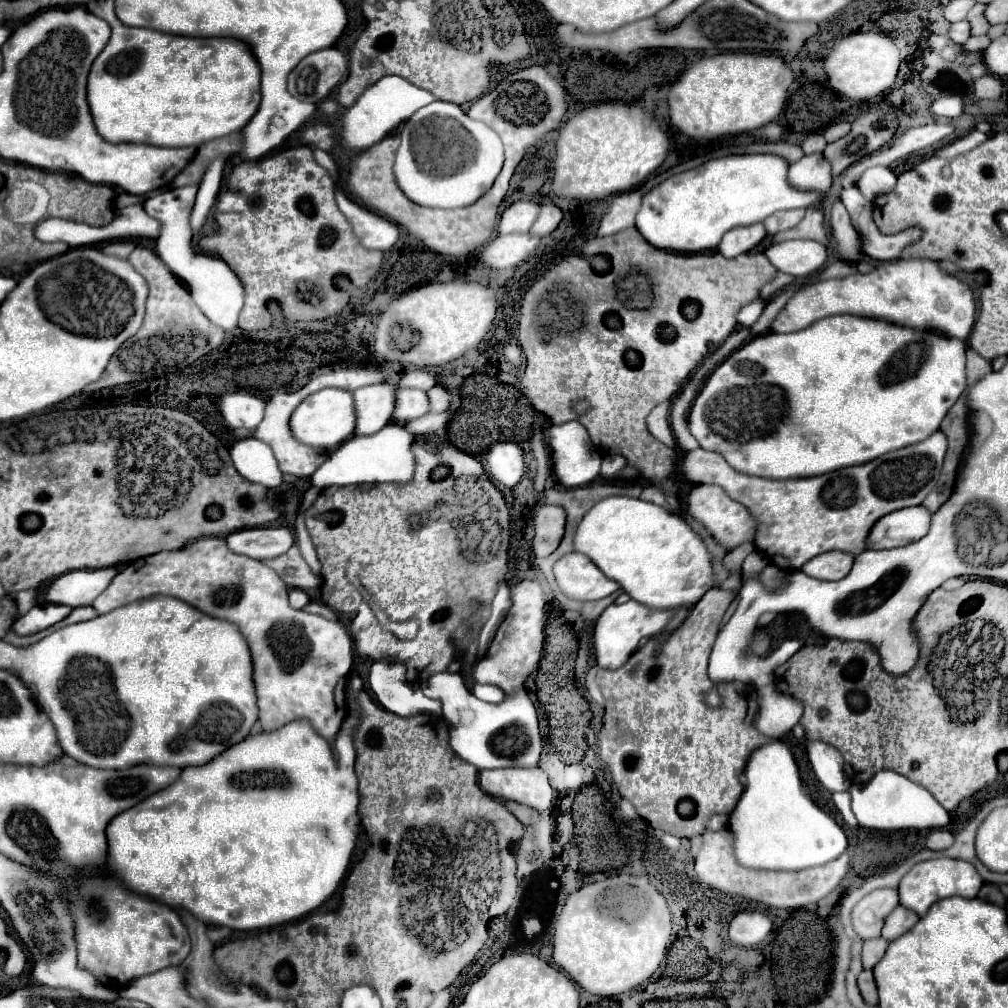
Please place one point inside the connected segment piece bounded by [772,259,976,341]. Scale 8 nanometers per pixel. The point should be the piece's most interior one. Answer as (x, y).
(918, 293)

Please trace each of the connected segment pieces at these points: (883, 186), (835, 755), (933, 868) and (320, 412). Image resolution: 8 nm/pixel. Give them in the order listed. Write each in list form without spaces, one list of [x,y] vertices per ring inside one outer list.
[[[870,167],[858,181],[860,193],[874,201],[878,195],[886,195],[896,187],[896,175],[888,167]]]
[[[808,741],[806,753],[808,753],[808,761],[812,765],[816,779],[830,793],[848,789],[848,781],[846,781],[844,769],[842,769],[844,761],[842,761],[842,755],[838,749],[834,749],[832,745],[828,745],[824,741]]]
[[[930,859],[930,861],[922,861],[922,863],[914,865],[910,869],[910,873],[906,873],[904,879],[900,881],[900,887],[898,887],[900,905],[904,905],[906,909],[924,917],[928,913],[930,905],[938,903],[940,899],[954,897],[954,895],[974,899],[982,885],[984,885],[982,877],[974,869],[974,865],[970,865],[968,861],[962,861],[962,859]]]
[[[322,389],[310,397],[306,397],[290,419],[292,433],[298,441],[334,451],[342,441],[354,435],[354,395],[346,389]]]

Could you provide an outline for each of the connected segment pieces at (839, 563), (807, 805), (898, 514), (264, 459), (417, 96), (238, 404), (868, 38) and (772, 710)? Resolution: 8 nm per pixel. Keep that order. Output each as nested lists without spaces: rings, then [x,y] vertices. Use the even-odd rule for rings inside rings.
[[[828,551],[822,553],[814,559],[810,559],[802,571],[814,579],[822,579],[822,581],[838,581],[842,577],[846,577],[850,573],[854,565],[854,557],[848,553],[840,553],[840,551]]]
[[[782,741],[768,743],[760,749],[756,749],[750,755],[750,761],[746,765],[746,779],[748,785],[730,813],[728,829],[734,835],[734,855],[740,865],[752,867],[752,869],[772,869],[772,871],[800,871],[808,867],[818,867],[828,861],[834,861],[844,853],[848,847],[848,837],[842,831],[842,827],[816,803],[804,793],[800,777],[798,777],[798,767],[796,761],[790,753],[790,749]]]
[[[922,505],[894,511],[888,517],[882,517],[872,527],[866,547],[878,551],[914,543],[930,531],[930,517],[932,513],[926,511]]]
[[[246,437],[236,441],[230,447],[230,455],[234,461],[234,467],[242,477],[246,477],[252,483],[260,483],[268,489],[274,489],[274,453],[270,445],[264,441],[258,441],[254,437]]]
[[[386,77],[386,83],[374,83],[370,85],[358,101],[346,109],[346,113],[340,117],[340,145],[342,149],[350,153],[358,153],[362,149],[368,149],[376,141],[384,139],[392,129],[396,129],[402,121],[410,119],[414,111],[420,107],[432,103],[436,97],[412,83],[408,83],[402,77]]]
[[[228,393],[220,399],[220,413],[228,429],[256,429],[262,421],[266,401],[248,393]]]
[[[882,31],[852,33],[832,49],[832,53],[826,57],[824,69],[828,73],[830,87],[840,95],[850,99],[870,99],[882,91],[888,91],[896,81],[900,69],[900,49]]]
[[[766,685],[758,689],[758,715],[756,729],[772,739],[780,739],[792,731],[792,727],[800,721],[804,713],[804,703],[794,699],[792,695],[780,693],[774,685]]]

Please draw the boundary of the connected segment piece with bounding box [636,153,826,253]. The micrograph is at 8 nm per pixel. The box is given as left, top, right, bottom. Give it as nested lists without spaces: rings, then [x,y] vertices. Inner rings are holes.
[[[726,155],[678,173],[642,197],[636,229],[654,247],[680,253],[716,249],[722,235],[740,225],[754,225],[776,211],[820,205],[826,193],[802,193],[786,183],[790,163],[778,155]]]

